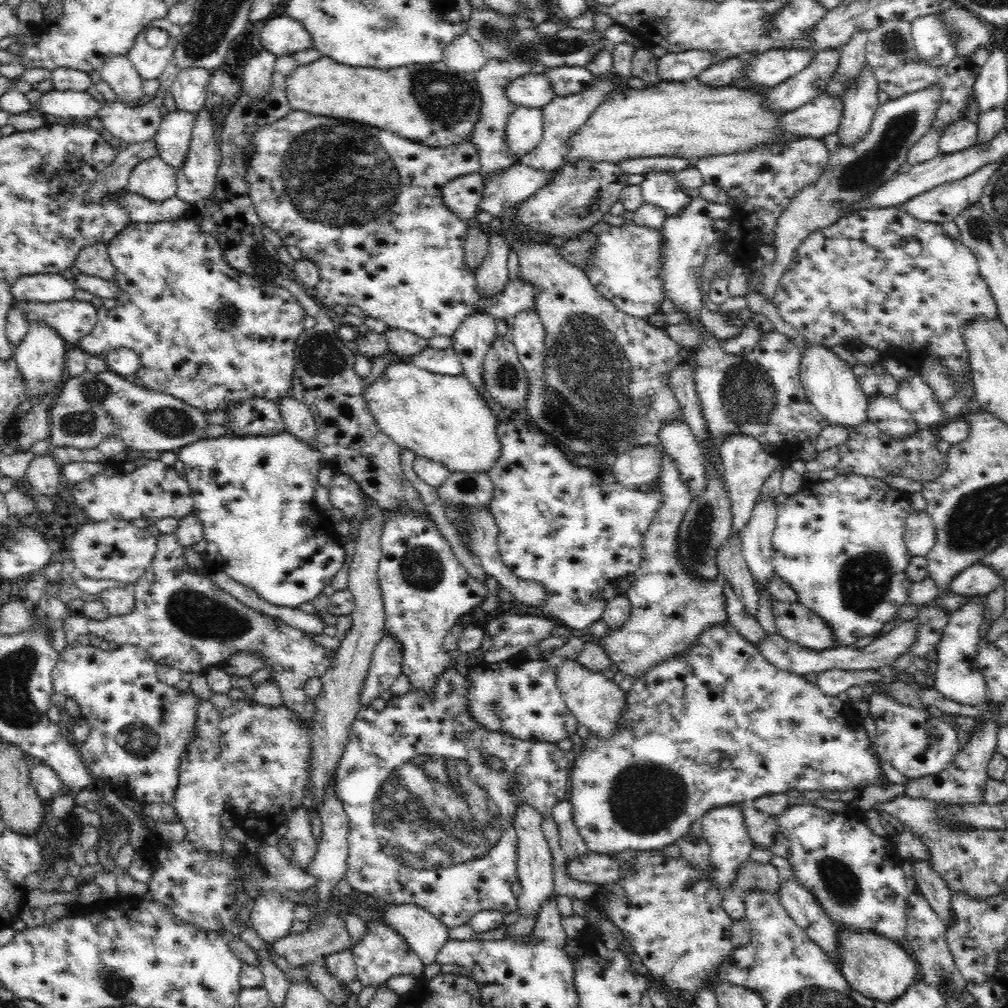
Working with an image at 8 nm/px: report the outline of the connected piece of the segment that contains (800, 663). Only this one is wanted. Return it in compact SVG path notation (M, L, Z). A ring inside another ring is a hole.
M907 621L896 625L893 630L884 635L877 635L877 638L871 644L862 649L853 645L812 651L810 648L796 645L778 634L767 633L754 646L758 649L760 656L764 657L768 663L776 666L776 669L804 677L806 674L817 675L819 672L826 672L826 670L875 670L885 665L891 666L902 654L908 653L908 648L914 642L915 635L916 625Z

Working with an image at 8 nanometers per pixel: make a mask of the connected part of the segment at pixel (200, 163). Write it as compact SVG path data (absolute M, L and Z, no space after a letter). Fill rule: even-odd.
M204 108L197 114L188 154L186 154L180 170L175 170L177 189L175 197L191 205L199 203L200 200L210 200L216 192L217 172L220 166L219 158L220 154L214 140L212 115Z

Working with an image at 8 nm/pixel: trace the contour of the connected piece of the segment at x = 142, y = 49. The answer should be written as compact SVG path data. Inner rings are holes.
M164 18L152 20L150 24L145 26L145 30L136 34L134 42L127 50L126 55L142 80L149 78L157 79L164 72L176 48L180 31L181 27L172 24L167 18ZM150 26L157 26L169 32L169 41L165 47L155 49L146 43L144 37L146 30Z

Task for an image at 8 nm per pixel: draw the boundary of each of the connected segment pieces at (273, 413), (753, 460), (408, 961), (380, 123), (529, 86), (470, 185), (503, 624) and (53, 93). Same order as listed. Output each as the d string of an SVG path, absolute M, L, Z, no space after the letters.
M251 396L223 408L226 420L222 426L228 430L228 438L268 435L285 430L278 407L279 399L268 400Z
M746 433L725 434L721 438L718 453L721 458L721 474L731 506L728 538L736 538L738 534L741 534L751 517L755 500L760 495L760 488L762 488L772 470L778 466L780 460L778 460L778 457L766 453L762 449L760 441Z
M378 920L365 922L367 935L352 950L354 961L357 966L357 977L362 981L363 986L377 986L386 981L391 976L422 977L424 963L418 958L418 955L406 944L406 941L394 932L390 927L384 926Z
M326 56L307 65L298 65L286 79L286 95L291 109L311 113L314 116L350 118L376 128L388 128L406 140L425 146L440 148L470 140L474 124L480 116L481 98L474 73L458 74L450 70L443 61L428 66L408 66L396 70L349 67Z
M528 73L509 80L503 86L503 93L512 108L545 108L555 97L545 76Z
M470 174L448 182L440 191L442 204L454 216L473 223L481 201L484 180L481 174Z
M505 614L492 618L486 630L493 639L493 648L480 658L478 664L508 661L526 652L527 648L537 646L542 640L553 637L554 632L561 627L564 626L546 617Z
M51 89L42 91L37 102L37 112L60 119L97 118L101 109L101 104L88 91Z

